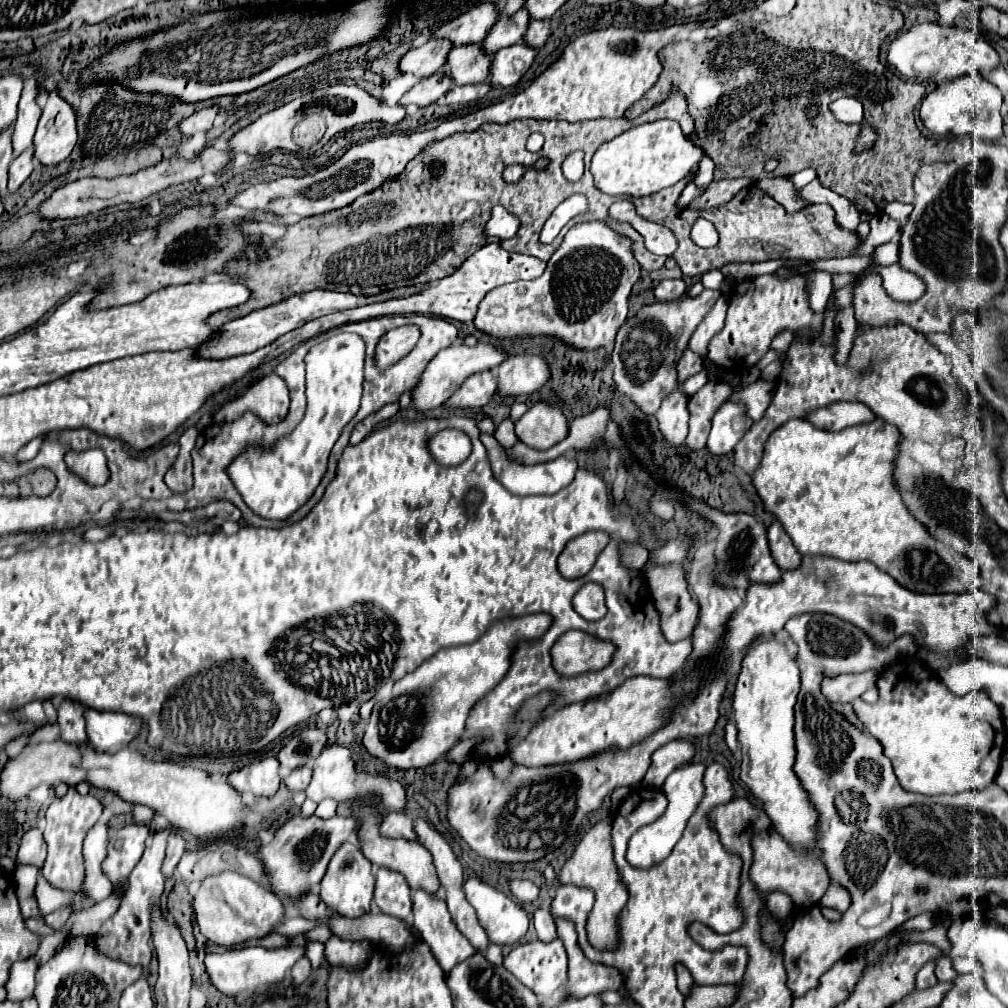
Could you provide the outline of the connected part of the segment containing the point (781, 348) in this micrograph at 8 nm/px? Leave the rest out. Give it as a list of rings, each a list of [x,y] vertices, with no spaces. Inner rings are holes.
[[[785,331],[785,333],[781,333],[781,335],[777,335],[777,337],[773,339],[773,343],[771,343],[771,349],[773,349],[775,353],[783,355],[783,353],[787,351],[787,347],[791,345],[791,341],[793,341],[793,335],[791,335],[791,331]]]

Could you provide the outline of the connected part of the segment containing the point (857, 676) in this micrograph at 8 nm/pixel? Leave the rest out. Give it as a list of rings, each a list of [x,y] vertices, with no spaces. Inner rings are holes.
[[[863,671],[863,673],[843,673],[837,677],[825,677],[821,681],[821,693],[829,701],[849,703],[861,697],[867,689],[875,687],[879,679],[879,671]]]

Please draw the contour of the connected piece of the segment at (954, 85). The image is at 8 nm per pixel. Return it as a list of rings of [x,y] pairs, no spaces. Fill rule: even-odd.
[[[973,73],[939,85],[933,93],[929,93],[921,103],[919,117],[925,129],[937,137],[975,135],[983,141],[997,141],[1003,135],[1003,121],[999,115],[1001,103],[1001,91],[991,85],[981,73]]]

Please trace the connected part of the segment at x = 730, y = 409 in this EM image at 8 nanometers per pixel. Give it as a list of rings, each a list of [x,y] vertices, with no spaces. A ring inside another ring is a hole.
[[[733,403],[721,405],[711,419],[707,449],[715,455],[729,453],[751,425],[753,421],[745,417],[745,407],[733,405]]]

